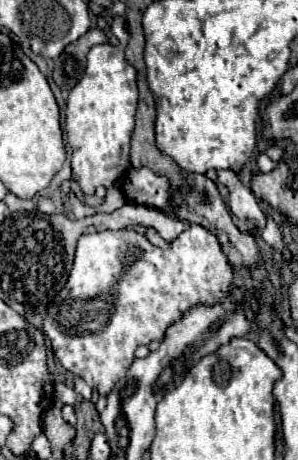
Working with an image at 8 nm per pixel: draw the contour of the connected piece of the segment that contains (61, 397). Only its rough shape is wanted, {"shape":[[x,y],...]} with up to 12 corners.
{"shape":[[55,382],[55,404],[75,404],[77,394],[63,382]]}

